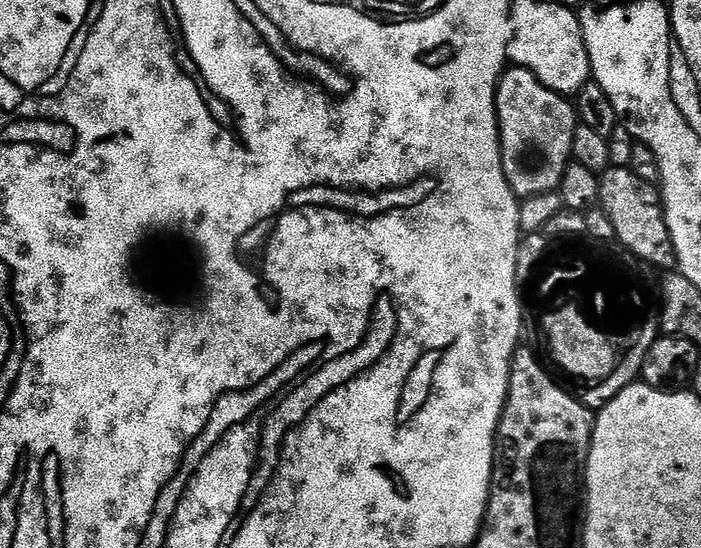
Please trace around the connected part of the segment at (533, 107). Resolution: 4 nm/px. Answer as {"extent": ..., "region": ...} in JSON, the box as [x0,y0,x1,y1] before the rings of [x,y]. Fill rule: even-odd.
{"extent":[496,67,578,198],"region":[[[509,67],[496,86],[496,123],[500,129],[500,157],[504,163],[504,177],[513,196],[523,198],[534,194],[555,192],[562,182],[562,174],[572,160],[574,130],[578,127],[576,105],[569,97],[550,90],[530,70]]]}

